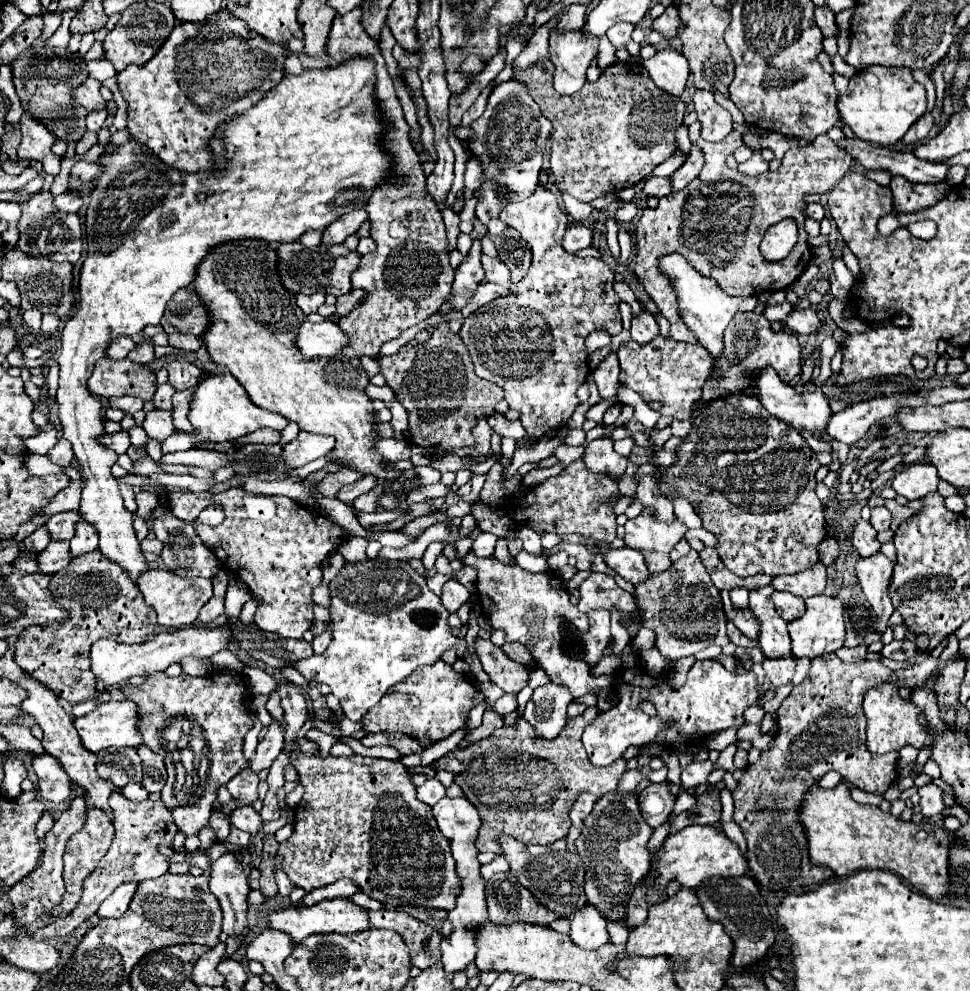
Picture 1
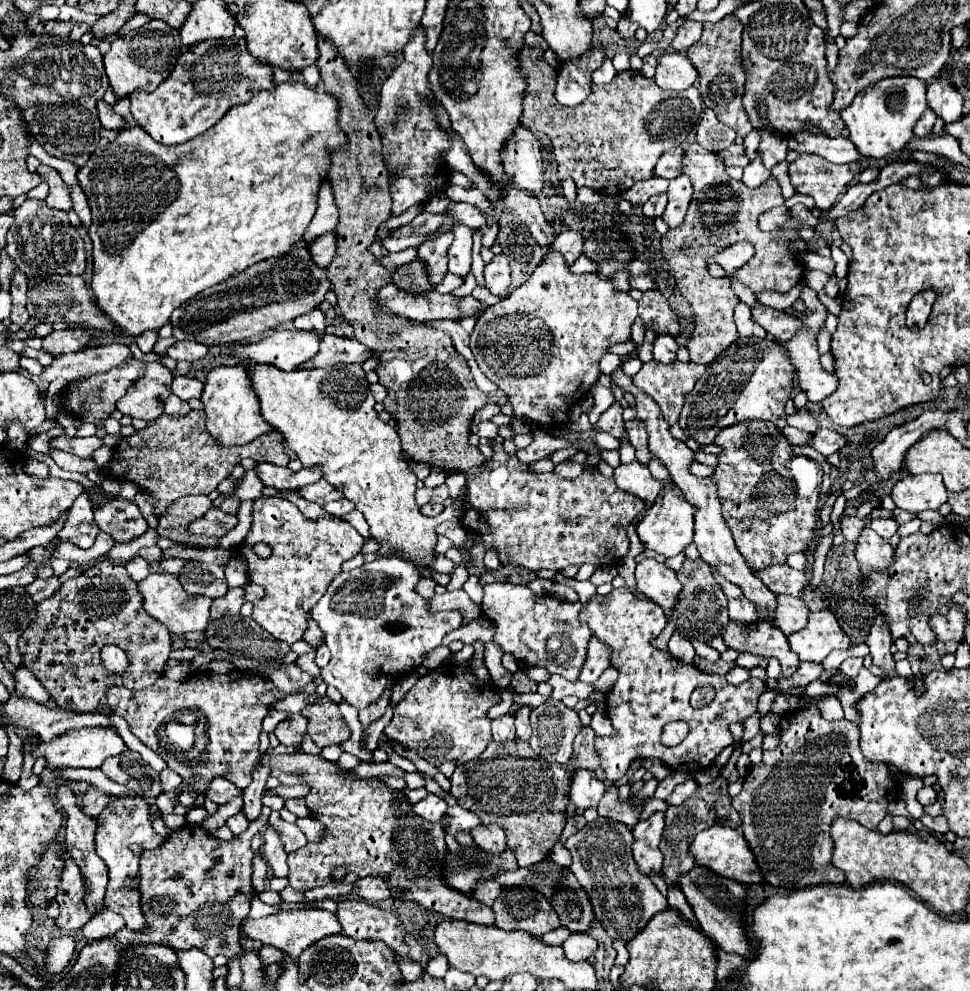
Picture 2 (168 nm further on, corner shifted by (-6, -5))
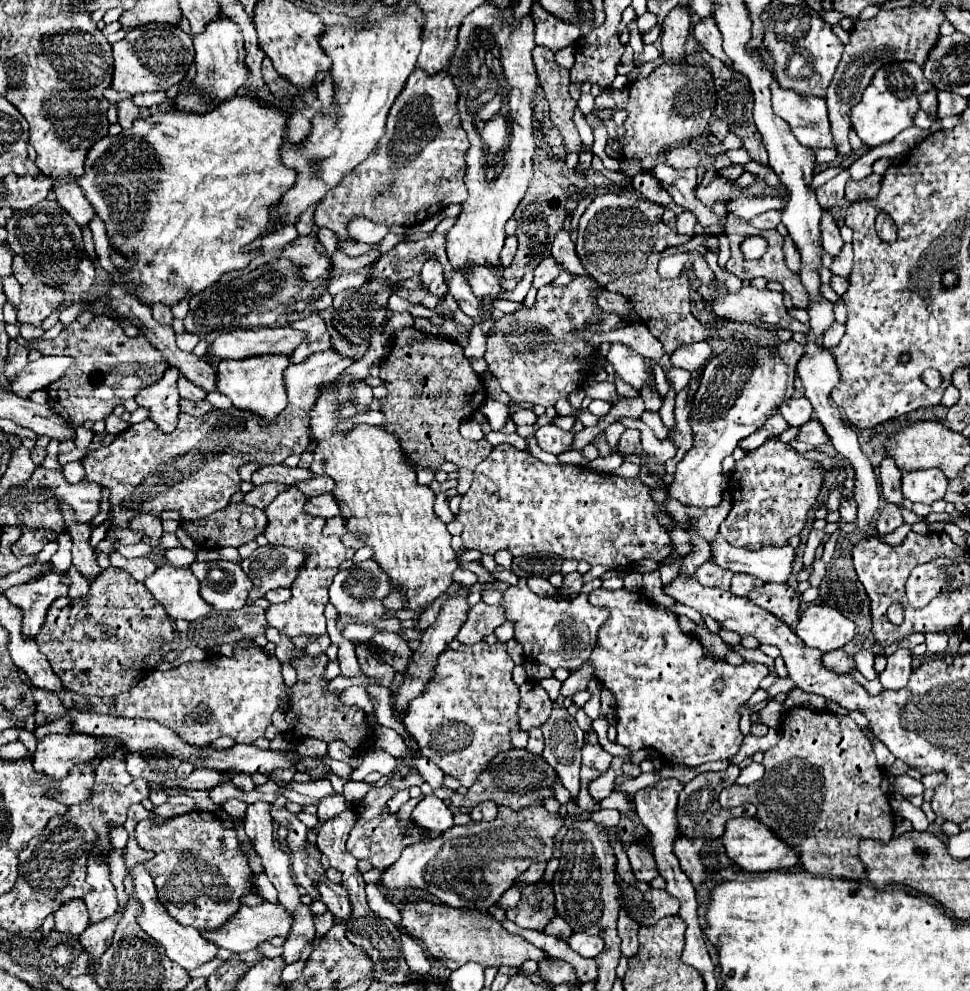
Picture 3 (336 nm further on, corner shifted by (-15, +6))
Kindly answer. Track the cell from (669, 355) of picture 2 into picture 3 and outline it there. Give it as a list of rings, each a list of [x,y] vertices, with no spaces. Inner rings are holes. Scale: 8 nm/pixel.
[[[696,342],[696,344],[688,344],[688,346],[682,346],[680,350],[676,350],[676,354],[672,356],[672,364],[674,366],[680,366],[680,368],[686,368],[690,374],[692,374],[692,380],[688,384],[688,398],[692,402],[698,386],[700,386],[700,376],[702,376],[702,370],[706,366],[706,362],[710,362],[712,358],[712,348],[708,342]]]

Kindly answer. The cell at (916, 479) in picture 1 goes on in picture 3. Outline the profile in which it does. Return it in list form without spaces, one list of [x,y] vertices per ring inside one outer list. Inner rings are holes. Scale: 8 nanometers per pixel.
[[[924,470],[924,472],[904,472],[902,474],[902,494],[910,502],[932,504],[934,500],[942,500],[948,488],[948,478],[944,478],[942,470]]]

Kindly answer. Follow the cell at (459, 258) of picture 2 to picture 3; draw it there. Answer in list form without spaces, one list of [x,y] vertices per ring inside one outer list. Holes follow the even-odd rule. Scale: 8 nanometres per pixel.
[[[468,266],[464,270],[466,274],[466,280],[470,284],[470,288],[474,290],[474,294],[478,298],[502,298],[504,294],[504,288],[500,286],[500,280],[484,266]]]

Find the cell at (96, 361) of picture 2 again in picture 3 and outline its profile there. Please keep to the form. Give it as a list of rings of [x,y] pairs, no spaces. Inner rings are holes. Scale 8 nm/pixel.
[[[42,356],[40,360],[30,362],[12,380],[12,394],[28,398],[34,390],[48,388],[56,378],[60,378],[62,370],[66,370],[70,364],[72,358],[58,358],[58,356]]]

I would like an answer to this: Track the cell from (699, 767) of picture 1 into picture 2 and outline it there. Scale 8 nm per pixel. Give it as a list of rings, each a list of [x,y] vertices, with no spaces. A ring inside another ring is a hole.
[[[691,777],[691,779],[687,779],[685,783],[681,783],[681,785],[675,787],[675,791],[673,791],[673,795],[667,799],[667,803],[669,803],[669,805],[681,805],[683,801],[687,801],[687,799],[691,797],[691,793],[695,793],[695,789],[697,789],[697,781]]]

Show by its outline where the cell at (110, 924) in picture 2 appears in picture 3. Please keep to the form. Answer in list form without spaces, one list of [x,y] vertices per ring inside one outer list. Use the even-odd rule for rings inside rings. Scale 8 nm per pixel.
[[[116,912],[112,918],[108,918],[108,922],[98,922],[98,924],[90,924],[84,934],[80,936],[80,944],[82,948],[90,954],[90,966],[94,968],[102,954],[108,950],[114,930],[118,926],[118,922],[122,920],[122,912]]]

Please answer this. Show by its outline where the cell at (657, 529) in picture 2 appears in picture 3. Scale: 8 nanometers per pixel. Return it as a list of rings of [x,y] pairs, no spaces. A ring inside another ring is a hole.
[[[794,340],[778,348],[762,348],[756,342],[730,344],[730,348],[714,356],[700,380],[690,410],[690,428],[694,434],[692,450],[682,458],[670,484],[670,496],[686,506],[712,508],[722,502],[722,490],[728,478],[722,474],[722,458],[730,456],[740,440],[756,432],[778,406],[792,398],[796,364],[804,356],[804,346]]]

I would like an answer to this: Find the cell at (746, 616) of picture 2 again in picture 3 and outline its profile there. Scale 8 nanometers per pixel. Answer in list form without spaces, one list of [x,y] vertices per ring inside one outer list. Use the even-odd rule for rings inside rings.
[[[734,574],[731,580],[730,590],[732,594],[748,594],[750,590],[763,586],[764,582],[755,576],[746,576],[746,574]]]

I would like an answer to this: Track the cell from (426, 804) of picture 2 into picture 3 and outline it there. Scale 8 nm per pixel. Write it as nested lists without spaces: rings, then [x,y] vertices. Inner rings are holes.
[[[426,796],[418,802],[418,806],[412,812],[412,820],[418,828],[428,830],[432,836],[444,834],[454,826],[450,808],[436,796]]]

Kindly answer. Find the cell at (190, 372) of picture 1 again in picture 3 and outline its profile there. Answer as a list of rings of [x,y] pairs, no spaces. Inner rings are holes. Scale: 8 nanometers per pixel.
[[[180,376],[178,380],[178,392],[180,392],[180,398],[192,400],[192,402],[200,402],[206,398],[204,390],[200,390],[198,386],[192,386],[192,382],[188,382],[184,376]]]

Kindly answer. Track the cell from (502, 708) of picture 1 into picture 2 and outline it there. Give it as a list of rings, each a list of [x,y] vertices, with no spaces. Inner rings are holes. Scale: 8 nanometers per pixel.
[[[509,713],[493,719],[493,739],[495,741],[513,741],[513,739],[517,739],[513,721],[515,721],[515,717],[511,717]]]

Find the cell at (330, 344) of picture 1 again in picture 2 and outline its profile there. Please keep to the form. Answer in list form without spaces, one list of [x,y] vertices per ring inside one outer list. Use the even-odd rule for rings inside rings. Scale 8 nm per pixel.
[[[277,329],[259,341],[243,345],[235,357],[241,361],[251,359],[255,363],[267,363],[291,371],[313,359],[319,353],[319,345],[321,335],[315,331]]]

